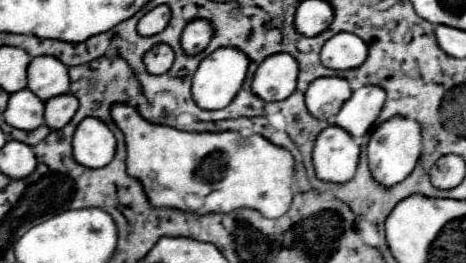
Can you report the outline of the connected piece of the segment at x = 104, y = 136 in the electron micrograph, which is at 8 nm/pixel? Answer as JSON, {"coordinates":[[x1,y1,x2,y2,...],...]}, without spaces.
{"coordinates":[[84,118,74,132,72,148,78,164,86,168,102,168,114,158,116,138,102,120]]}

